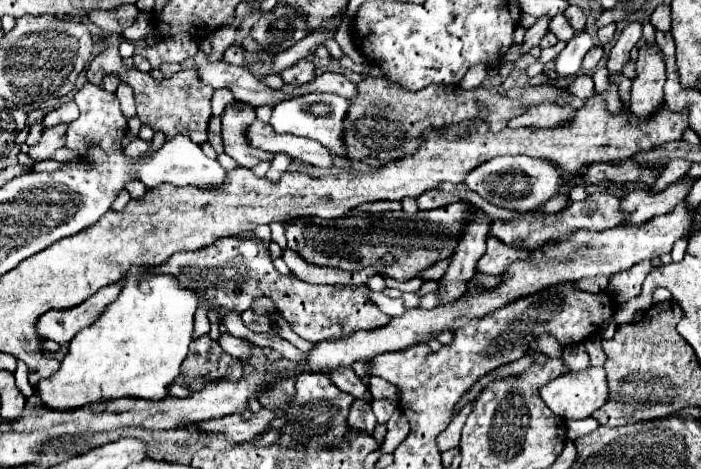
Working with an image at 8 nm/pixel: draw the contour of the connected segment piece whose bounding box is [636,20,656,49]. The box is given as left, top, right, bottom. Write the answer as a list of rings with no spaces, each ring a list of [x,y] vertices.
[[[649,20],[643,24],[643,33],[641,39],[638,41],[636,47],[640,49],[644,45],[650,45],[655,42],[655,28],[651,25]]]

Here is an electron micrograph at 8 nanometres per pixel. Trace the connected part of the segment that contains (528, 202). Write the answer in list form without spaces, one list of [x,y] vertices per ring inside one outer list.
[[[496,156],[482,166],[476,166],[466,178],[464,184],[468,190],[480,194],[490,204],[512,208],[512,210],[534,210],[544,204],[548,198],[556,196],[564,178],[560,176],[558,168],[546,160],[530,158],[530,156]]]

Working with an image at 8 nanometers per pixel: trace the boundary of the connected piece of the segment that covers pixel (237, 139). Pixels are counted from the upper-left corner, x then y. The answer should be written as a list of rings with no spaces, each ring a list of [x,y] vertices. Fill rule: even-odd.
[[[230,104],[222,116],[222,138],[226,154],[232,156],[240,166],[254,168],[264,160],[272,160],[274,154],[266,154],[258,148],[252,148],[246,142],[246,126],[256,118],[254,108],[250,104]]]

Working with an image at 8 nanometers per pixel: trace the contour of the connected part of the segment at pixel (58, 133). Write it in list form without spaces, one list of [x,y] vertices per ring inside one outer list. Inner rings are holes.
[[[58,124],[58,126],[54,126],[54,128],[46,128],[46,130],[42,132],[40,144],[34,146],[34,148],[30,148],[30,156],[32,156],[36,162],[50,158],[54,150],[58,150],[58,148],[64,146],[66,130],[68,130],[68,124]]]

